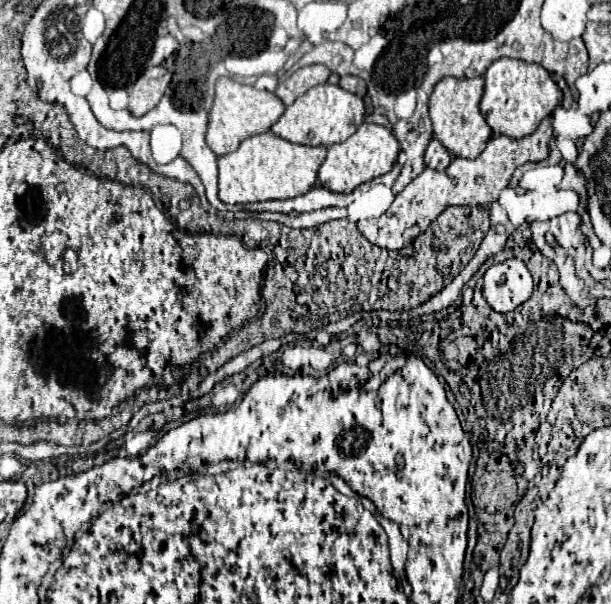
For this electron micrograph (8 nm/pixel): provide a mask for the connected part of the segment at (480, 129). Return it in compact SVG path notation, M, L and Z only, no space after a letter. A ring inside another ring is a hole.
M444 77L436 83L432 95L430 95L430 119L434 125L434 137L454 155L454 157L466 157L476 159L488 139L492 137L492 129L488 127L484 115L480 113L480 99L484 93L484 79L472 77L472 79L456 79L456 77Z

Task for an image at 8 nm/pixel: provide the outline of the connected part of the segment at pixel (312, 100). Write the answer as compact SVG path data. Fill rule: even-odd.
M316 85L302 97L298 97L290 107L286 107L284 115L272 125L272 133L300 145L334 145L340 141L346 141L350 135L356 133L356 129L364 123L366 105L364 99L348 93L340 85Z

